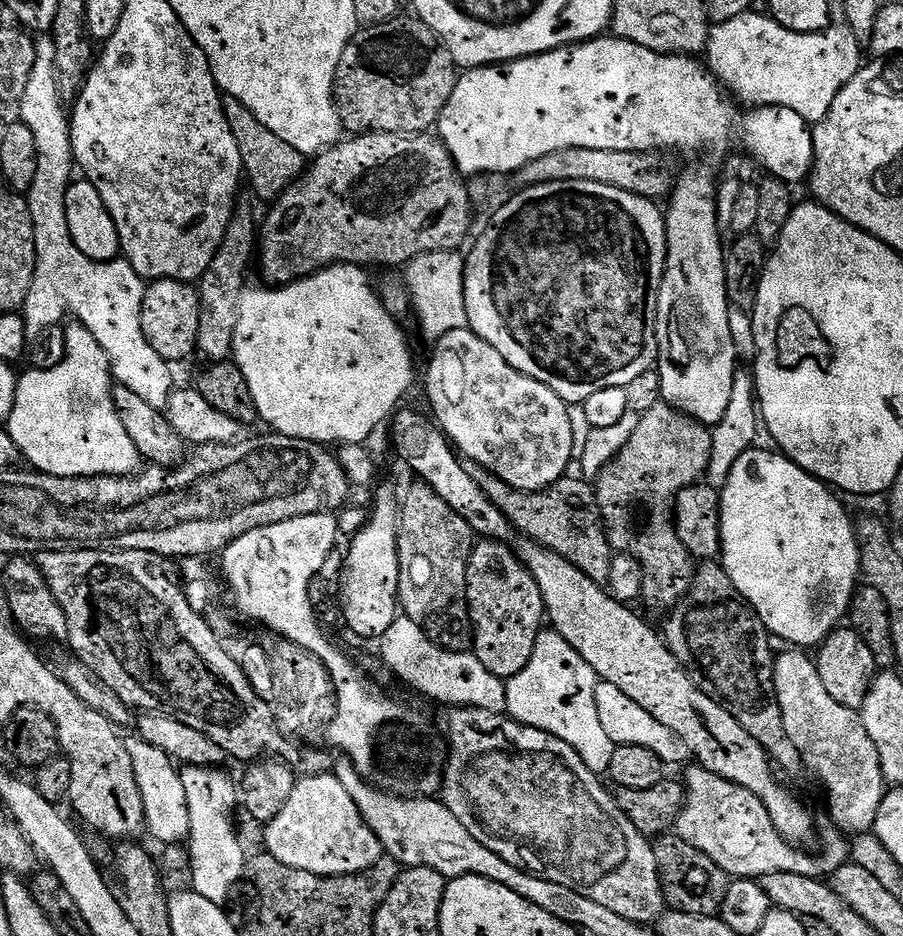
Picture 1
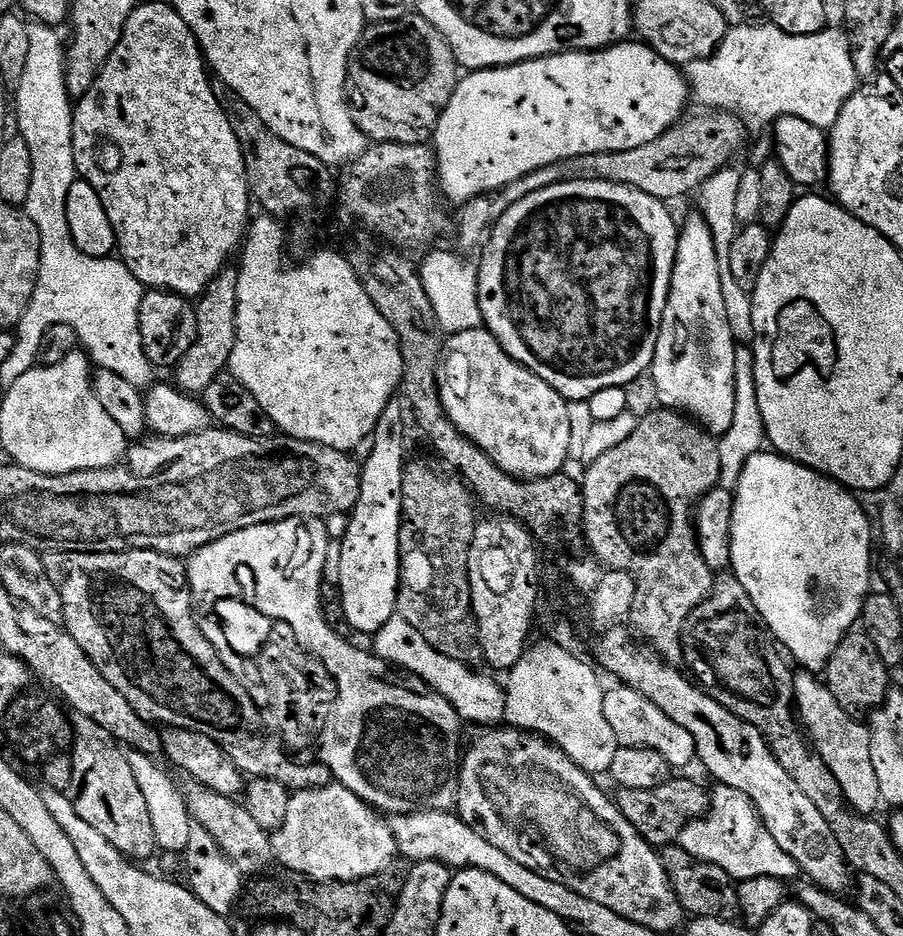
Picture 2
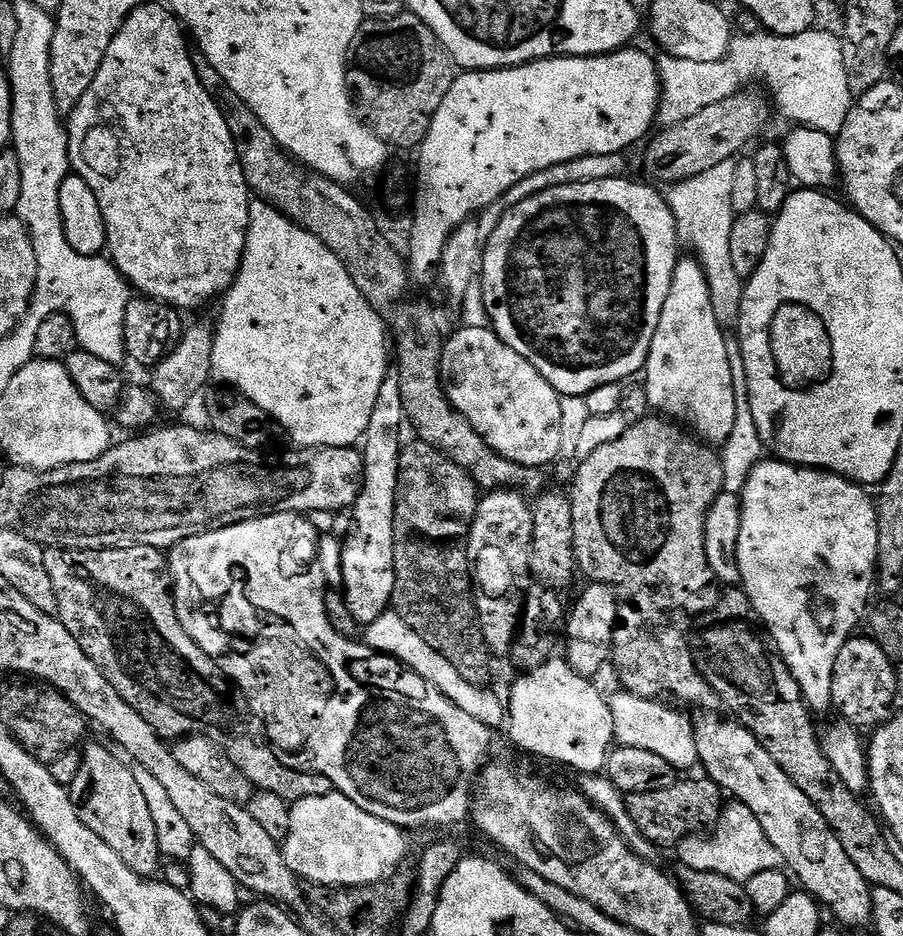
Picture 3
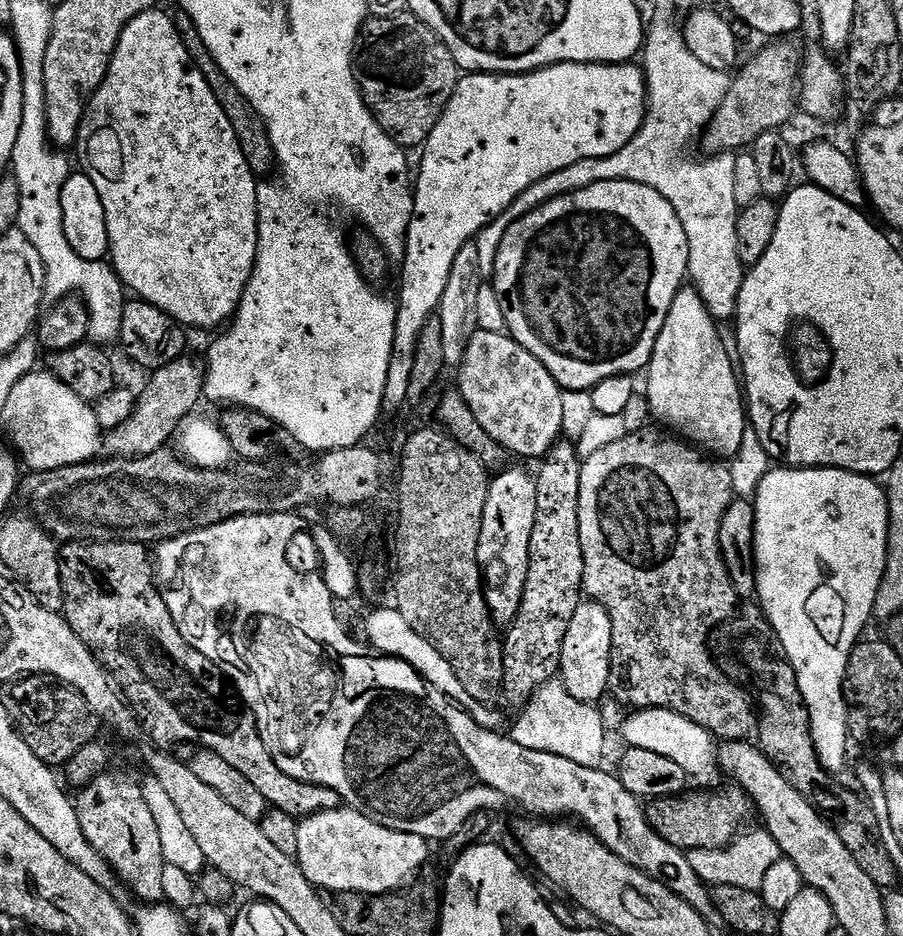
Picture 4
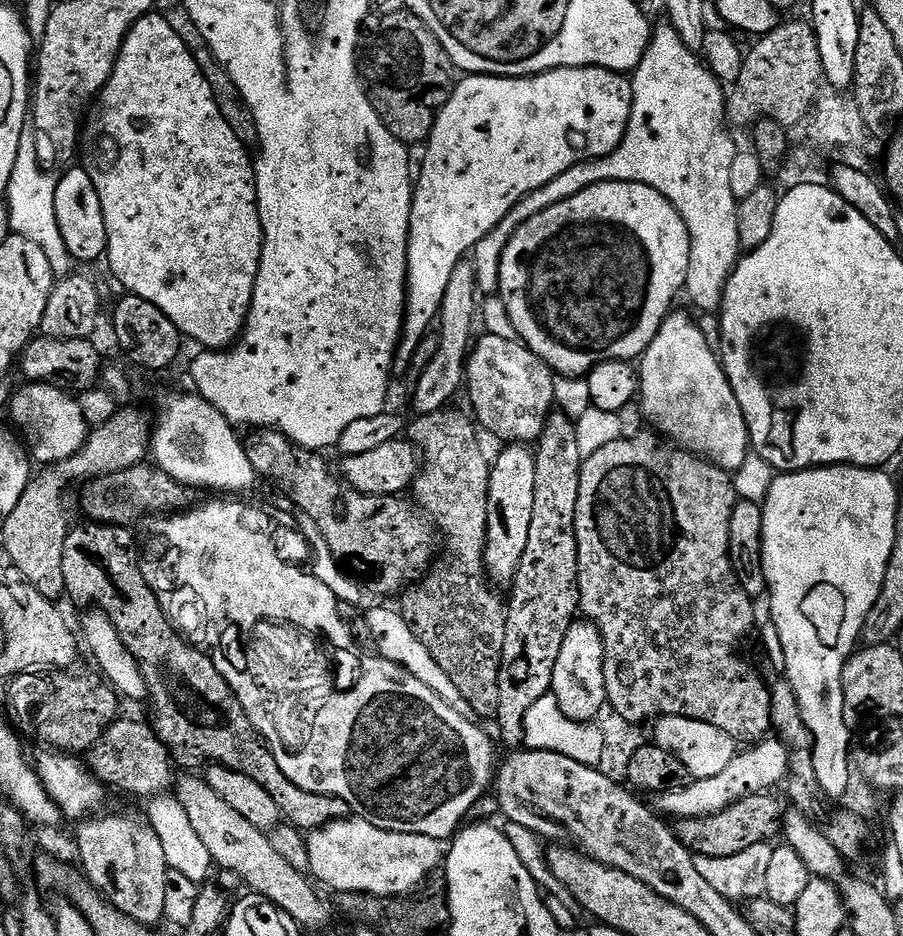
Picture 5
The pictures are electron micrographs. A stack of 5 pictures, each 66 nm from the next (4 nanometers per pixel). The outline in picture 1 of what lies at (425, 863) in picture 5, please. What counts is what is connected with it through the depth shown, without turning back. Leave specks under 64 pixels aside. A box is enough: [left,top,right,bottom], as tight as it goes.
[264,774,382,874]

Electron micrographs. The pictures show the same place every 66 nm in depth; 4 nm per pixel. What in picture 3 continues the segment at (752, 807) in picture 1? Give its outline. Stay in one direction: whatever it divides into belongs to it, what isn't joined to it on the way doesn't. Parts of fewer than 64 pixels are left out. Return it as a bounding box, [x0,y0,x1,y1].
[680,802,784,882]

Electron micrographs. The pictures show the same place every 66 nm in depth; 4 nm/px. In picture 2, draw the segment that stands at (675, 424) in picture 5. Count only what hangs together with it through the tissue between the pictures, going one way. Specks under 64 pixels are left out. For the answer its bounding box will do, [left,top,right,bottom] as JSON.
[650,216,738,438]

